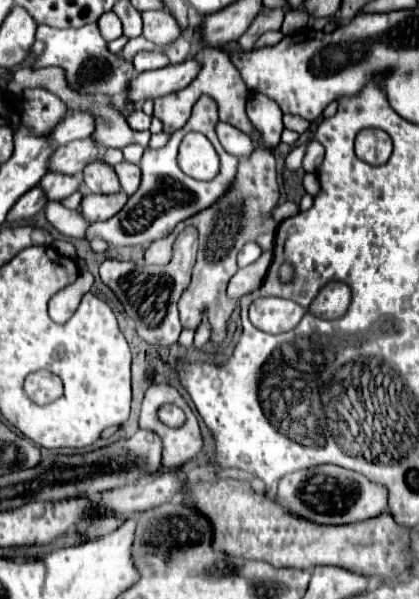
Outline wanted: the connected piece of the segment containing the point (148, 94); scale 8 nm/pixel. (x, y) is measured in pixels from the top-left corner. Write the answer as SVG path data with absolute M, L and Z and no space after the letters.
M185 60L181 64L171 64L159 70L141 72L135 78L131 78L127 86L127 100L137 104L147 98L159 98L169 92L177 92L185 88L197 72L199 64L195 60Z

